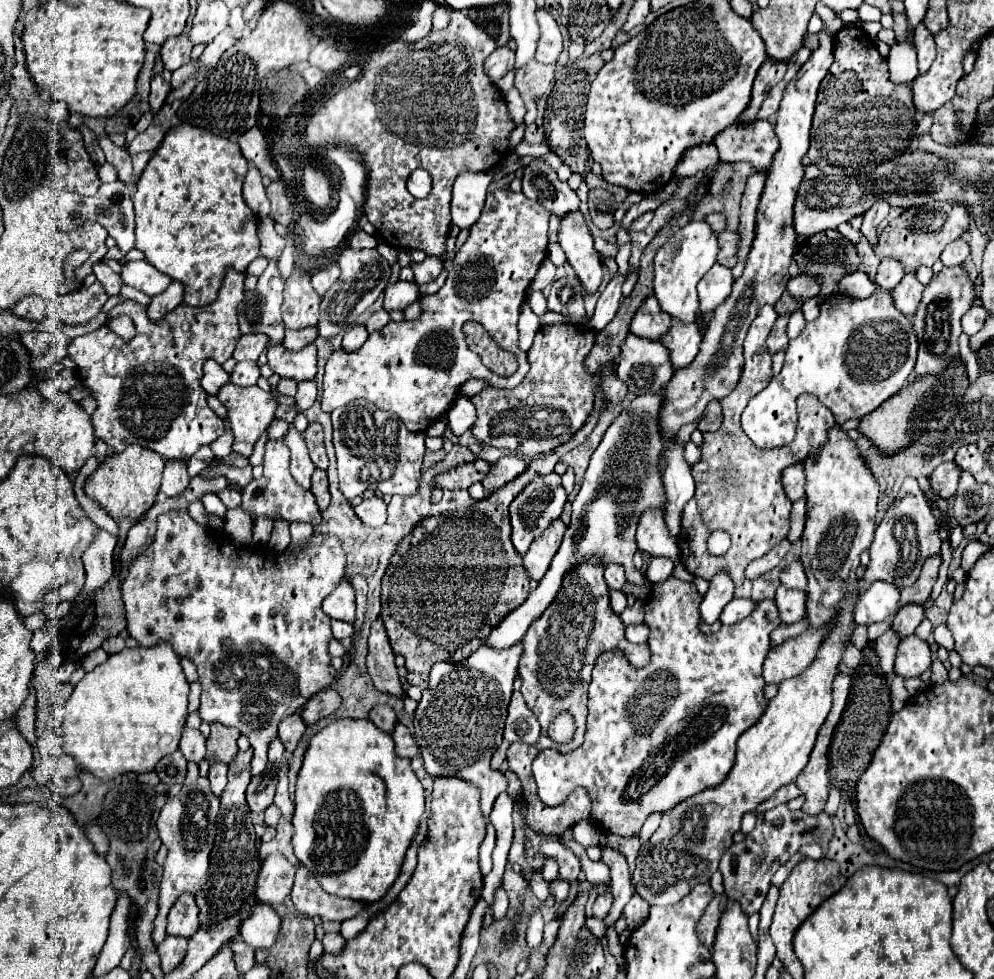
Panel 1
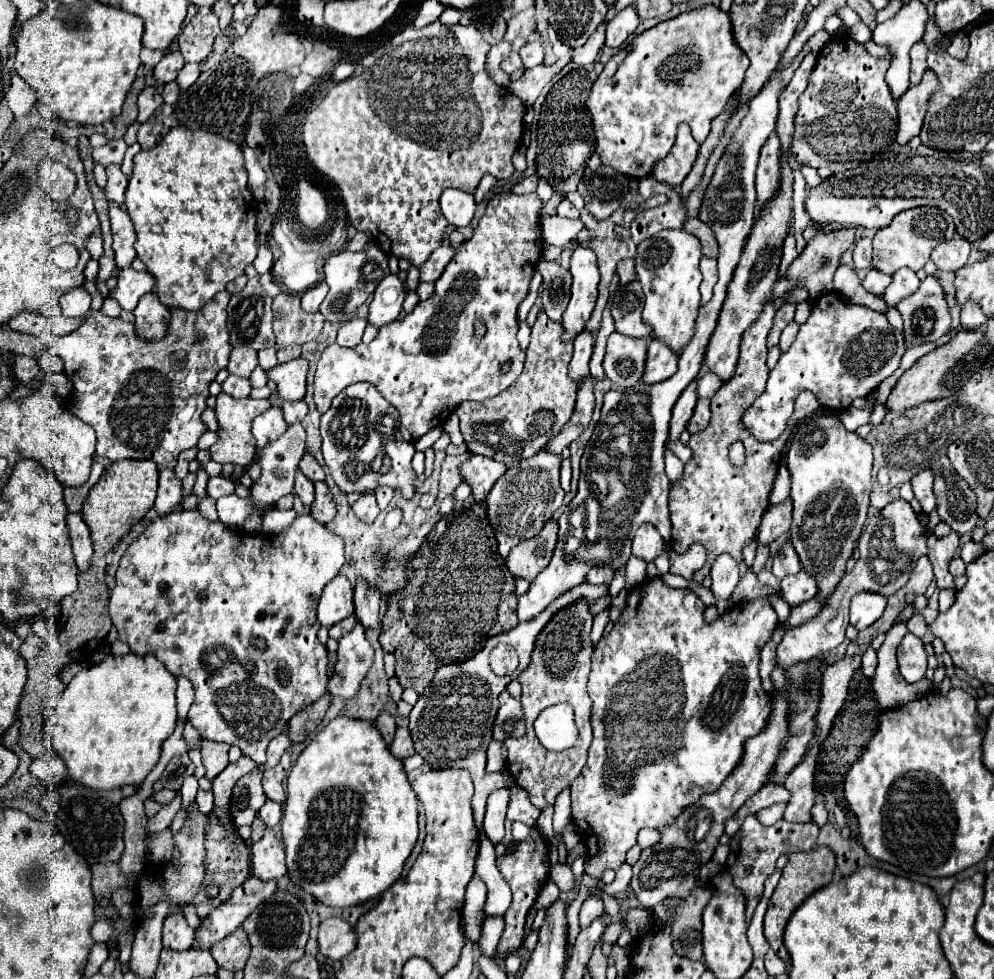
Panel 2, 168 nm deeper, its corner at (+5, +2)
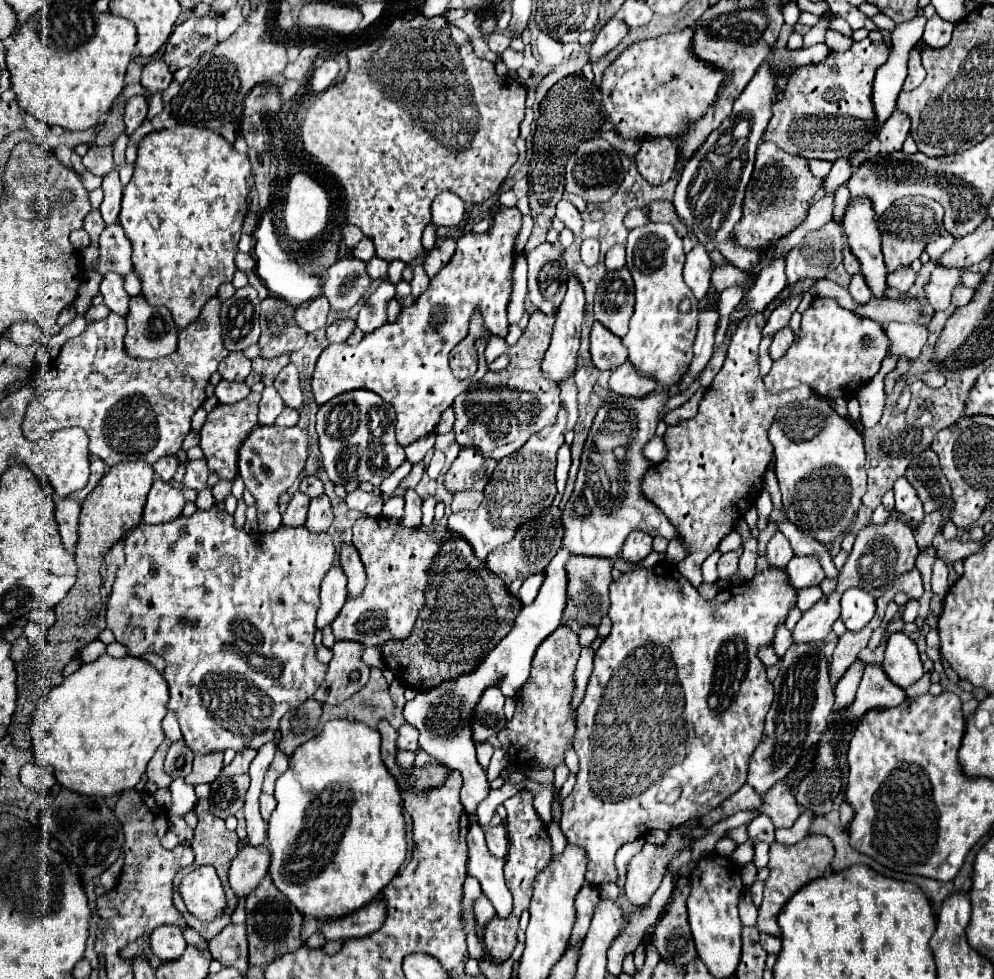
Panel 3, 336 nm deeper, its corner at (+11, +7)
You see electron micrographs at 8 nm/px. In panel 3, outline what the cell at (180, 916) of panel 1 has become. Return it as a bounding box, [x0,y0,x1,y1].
[151,925,187,961]

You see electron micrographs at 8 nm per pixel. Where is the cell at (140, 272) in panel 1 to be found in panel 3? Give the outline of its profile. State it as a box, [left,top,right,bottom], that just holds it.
[101,273,129,315]

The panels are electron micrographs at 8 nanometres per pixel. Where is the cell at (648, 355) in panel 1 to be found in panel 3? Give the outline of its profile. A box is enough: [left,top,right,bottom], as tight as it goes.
[591,321,627,371]

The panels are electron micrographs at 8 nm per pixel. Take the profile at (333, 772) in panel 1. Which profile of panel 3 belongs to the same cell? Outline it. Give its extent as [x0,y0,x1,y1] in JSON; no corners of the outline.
[267,719,407,919]

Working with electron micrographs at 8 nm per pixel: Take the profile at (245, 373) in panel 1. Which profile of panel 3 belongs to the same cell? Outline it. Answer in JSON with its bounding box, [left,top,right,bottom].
[215,379,249,403]

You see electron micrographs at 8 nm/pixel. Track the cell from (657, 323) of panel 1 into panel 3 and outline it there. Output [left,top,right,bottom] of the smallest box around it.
[595,267,635,337]

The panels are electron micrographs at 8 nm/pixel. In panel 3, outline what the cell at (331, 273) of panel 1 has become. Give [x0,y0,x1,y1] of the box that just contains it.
[295,297,329,333]

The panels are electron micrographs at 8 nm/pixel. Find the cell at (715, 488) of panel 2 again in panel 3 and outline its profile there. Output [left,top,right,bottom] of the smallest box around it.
[643,313,813,587]

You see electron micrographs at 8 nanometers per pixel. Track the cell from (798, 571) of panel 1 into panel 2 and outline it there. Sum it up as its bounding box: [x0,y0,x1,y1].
[771,542,801,578]

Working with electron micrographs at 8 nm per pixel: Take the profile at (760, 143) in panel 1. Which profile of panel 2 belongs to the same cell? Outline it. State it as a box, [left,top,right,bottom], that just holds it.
[757,132,779,208]

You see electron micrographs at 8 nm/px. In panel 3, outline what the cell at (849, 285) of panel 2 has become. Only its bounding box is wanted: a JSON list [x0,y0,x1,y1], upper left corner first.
[883,323,927,361]

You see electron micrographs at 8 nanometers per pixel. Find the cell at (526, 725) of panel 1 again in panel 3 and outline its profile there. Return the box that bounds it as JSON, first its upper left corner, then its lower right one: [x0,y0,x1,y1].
[473,687,507,743]

